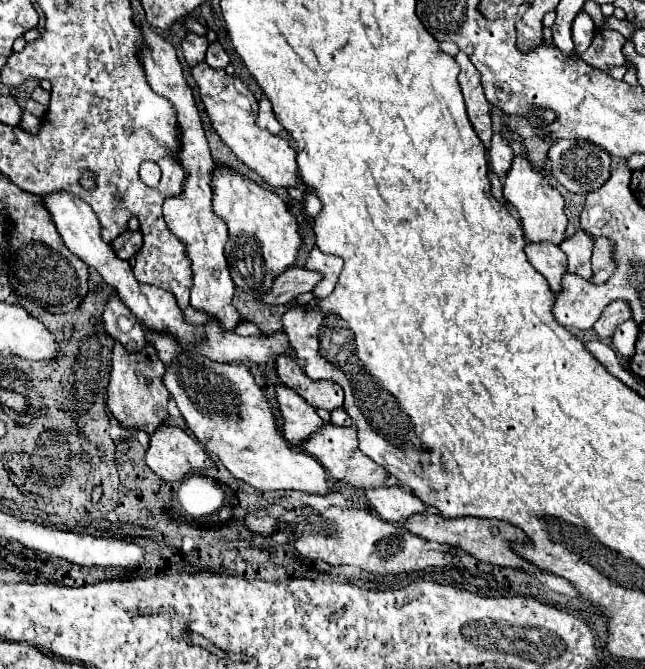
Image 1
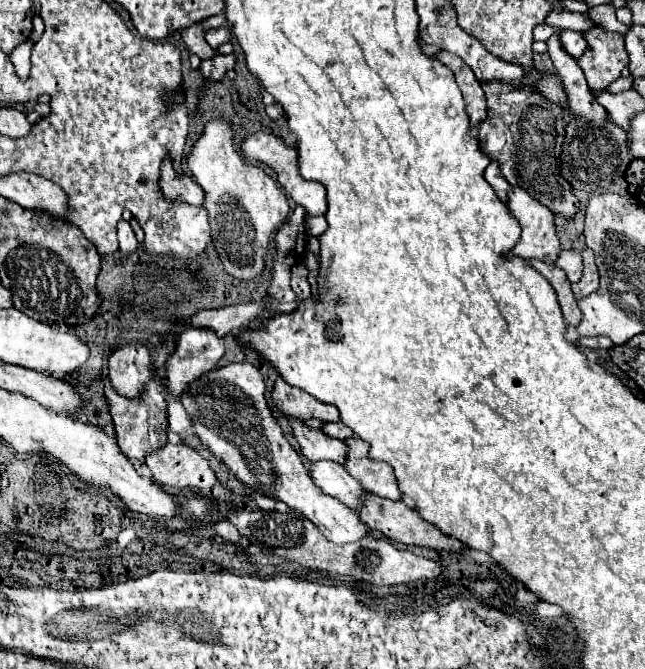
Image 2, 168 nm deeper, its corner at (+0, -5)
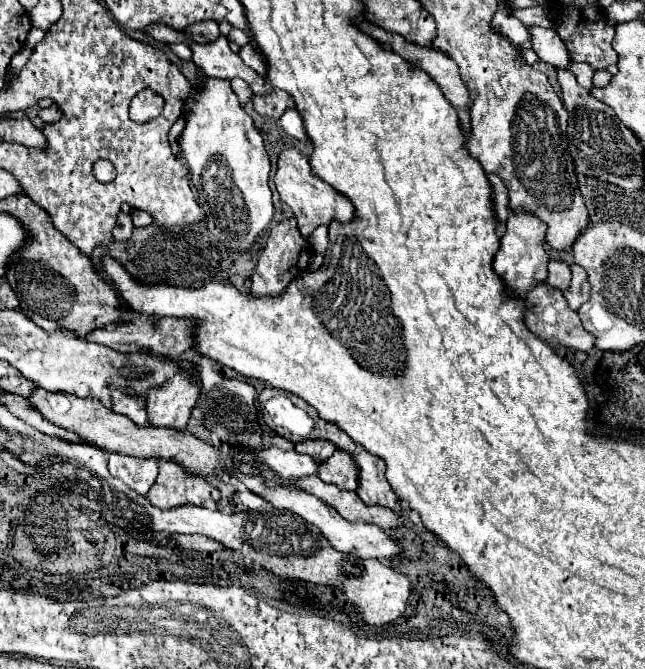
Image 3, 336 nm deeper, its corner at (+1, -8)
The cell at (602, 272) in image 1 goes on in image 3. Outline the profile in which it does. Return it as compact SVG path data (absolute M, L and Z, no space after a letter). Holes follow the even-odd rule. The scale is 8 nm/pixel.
M571 264L571 270L573 270L573 280L571 286L565 290L565 298L573 310L579 310L579 306L589 300L591 284L587 280L587 272L579 264Z

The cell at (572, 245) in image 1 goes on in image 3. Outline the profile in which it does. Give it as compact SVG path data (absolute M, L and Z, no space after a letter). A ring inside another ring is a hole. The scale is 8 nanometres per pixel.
M551 260L549 262L549 278L547 278L547 284L553 286L553 288L559 288L559 290L565 290L569 288L571 284L571 268L569 264L561 262L561 260Z

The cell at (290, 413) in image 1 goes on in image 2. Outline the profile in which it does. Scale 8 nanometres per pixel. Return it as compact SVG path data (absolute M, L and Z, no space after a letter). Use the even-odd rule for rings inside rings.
M290 421L292 429L294 429L294 437L300 443L300 453L310 459L310 461L320 461L320 459L330 459L336 461L340 465L346 465L346 453L348 453L348 445L340 439L332 439L324 433L320 433L320 429L308 429L304 423L300 421Z

